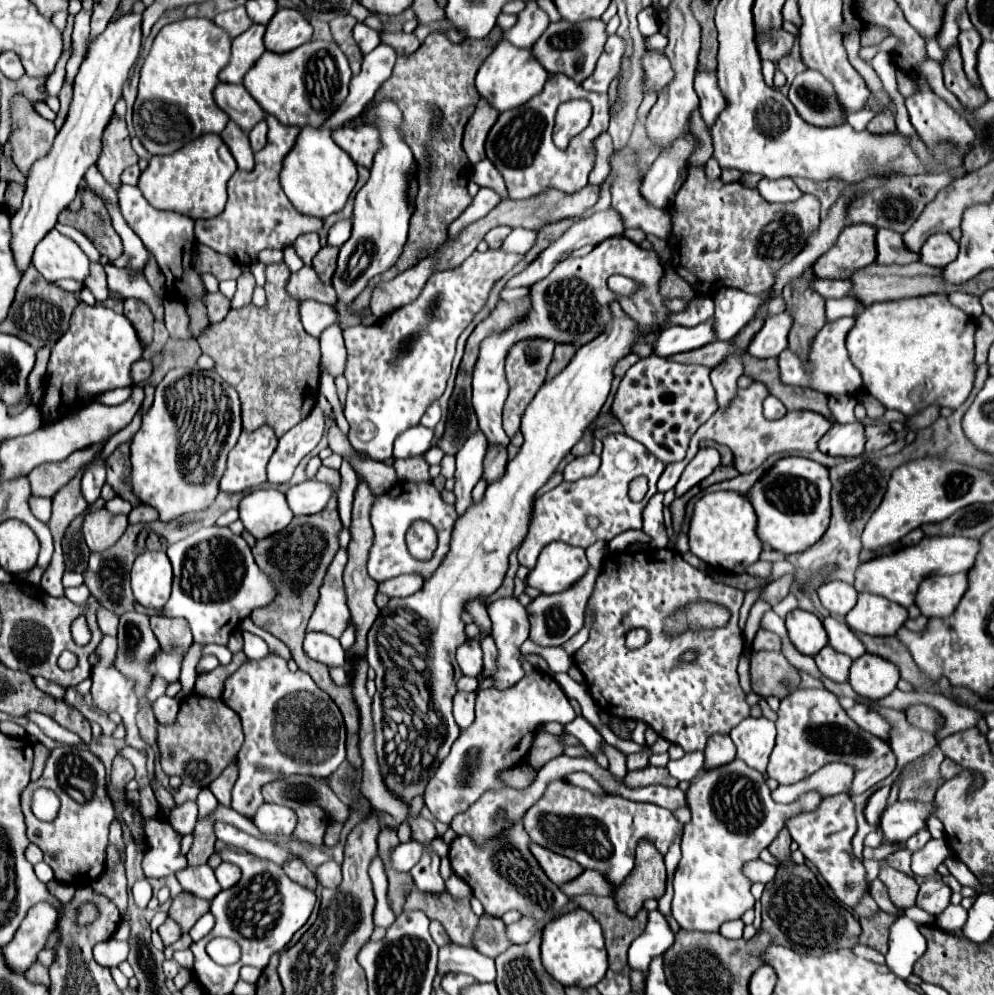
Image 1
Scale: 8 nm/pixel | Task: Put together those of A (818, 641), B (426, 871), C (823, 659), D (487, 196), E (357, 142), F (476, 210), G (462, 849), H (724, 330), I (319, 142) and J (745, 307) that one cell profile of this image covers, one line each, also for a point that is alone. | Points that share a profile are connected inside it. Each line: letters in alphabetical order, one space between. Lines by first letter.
A
B
C
D F
E
G
H J
I

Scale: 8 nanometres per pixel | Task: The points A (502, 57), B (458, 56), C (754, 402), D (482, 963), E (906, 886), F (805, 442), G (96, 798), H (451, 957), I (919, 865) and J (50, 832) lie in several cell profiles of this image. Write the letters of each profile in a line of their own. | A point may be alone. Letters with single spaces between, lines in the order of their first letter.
A
B
C F
D H
E
G J
I

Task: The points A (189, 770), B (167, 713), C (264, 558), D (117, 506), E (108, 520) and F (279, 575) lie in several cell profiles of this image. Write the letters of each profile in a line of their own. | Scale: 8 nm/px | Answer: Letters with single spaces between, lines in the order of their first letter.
A
B
C F
D
E

